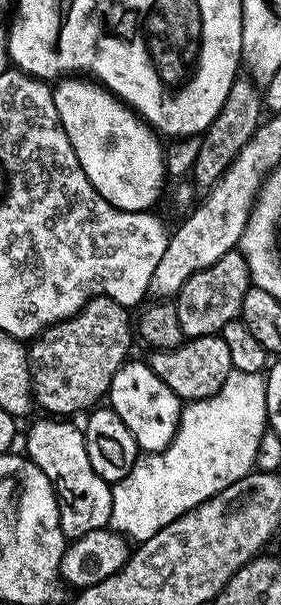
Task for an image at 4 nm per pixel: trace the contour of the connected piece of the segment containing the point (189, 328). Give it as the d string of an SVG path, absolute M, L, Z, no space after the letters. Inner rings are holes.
M238 252L221 256L221 260L209 264L209 268L198 270L193 276L189 276L189 280L185 280L173 302L177 320L181 320L184 339L219 334L225 328L225 324L236 321L248 285L247 263Z

